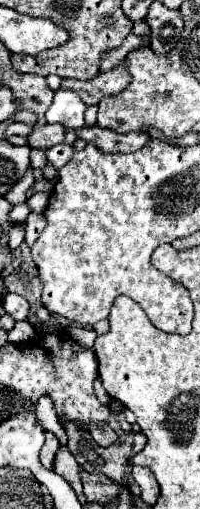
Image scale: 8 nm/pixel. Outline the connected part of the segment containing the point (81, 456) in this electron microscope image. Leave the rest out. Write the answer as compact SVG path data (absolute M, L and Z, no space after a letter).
M68 423L64 425L64 429L68 433L68 449L84 471L102 473L128 489L124 467L146 445L146 437L142 433L126 433L112 447L104 449L98 447L86 431L76 431Z

